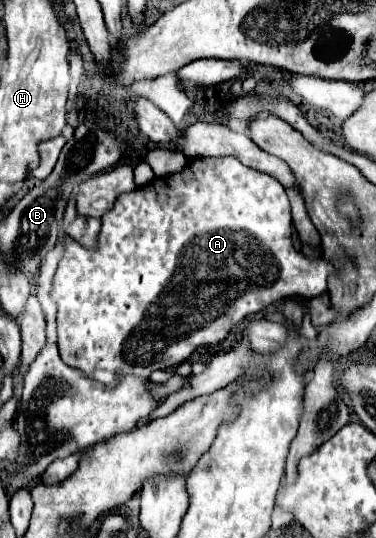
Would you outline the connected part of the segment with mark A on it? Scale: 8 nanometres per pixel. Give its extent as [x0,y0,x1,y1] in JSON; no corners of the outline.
[51,157,335,385]

